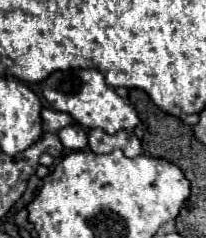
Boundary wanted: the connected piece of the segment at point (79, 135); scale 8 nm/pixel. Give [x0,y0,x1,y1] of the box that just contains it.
[59,124,87,150]

